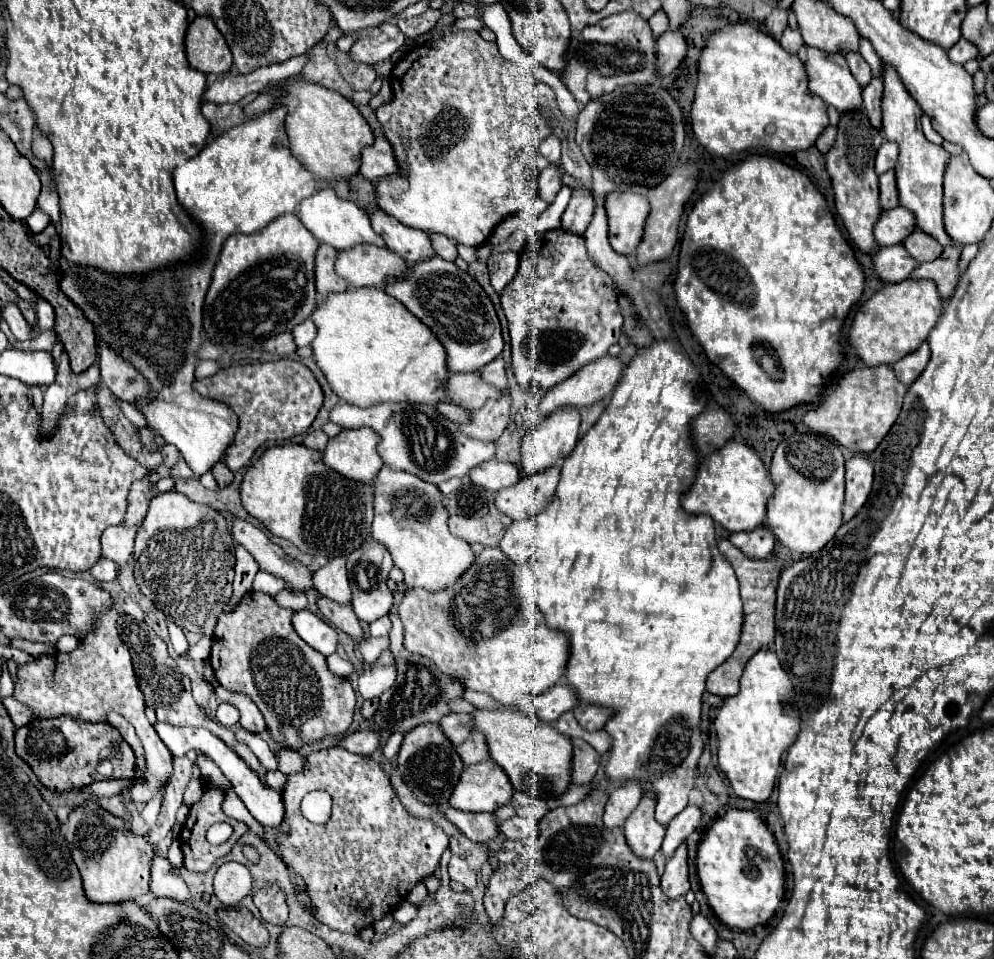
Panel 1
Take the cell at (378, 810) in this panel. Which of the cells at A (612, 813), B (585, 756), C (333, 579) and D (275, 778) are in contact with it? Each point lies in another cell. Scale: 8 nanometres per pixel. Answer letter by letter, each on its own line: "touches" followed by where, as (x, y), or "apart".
A: apart
B: apart
C: apart
D: touches (284, 784)

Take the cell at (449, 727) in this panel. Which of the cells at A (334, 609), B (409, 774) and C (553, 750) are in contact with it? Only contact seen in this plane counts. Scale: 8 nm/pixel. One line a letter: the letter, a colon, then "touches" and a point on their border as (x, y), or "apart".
A: apart
B: touches (445, 736)
C: touches (470, 723)

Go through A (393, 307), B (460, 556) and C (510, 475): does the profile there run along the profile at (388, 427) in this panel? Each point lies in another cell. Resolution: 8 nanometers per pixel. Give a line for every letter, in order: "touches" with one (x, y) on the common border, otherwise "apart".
A: touches (387, 401)
B: touches (411, 473)
C: touches (477, 466)

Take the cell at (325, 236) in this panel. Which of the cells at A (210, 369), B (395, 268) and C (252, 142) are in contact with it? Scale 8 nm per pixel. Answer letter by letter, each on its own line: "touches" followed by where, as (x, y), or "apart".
A: apart
B: touches (362, 242)
C: touches (305, 198)

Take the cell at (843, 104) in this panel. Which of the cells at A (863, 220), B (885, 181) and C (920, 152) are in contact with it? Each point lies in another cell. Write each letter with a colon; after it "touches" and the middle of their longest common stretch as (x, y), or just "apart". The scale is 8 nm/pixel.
A: touches (851, 110)
B: apart
C: apart

